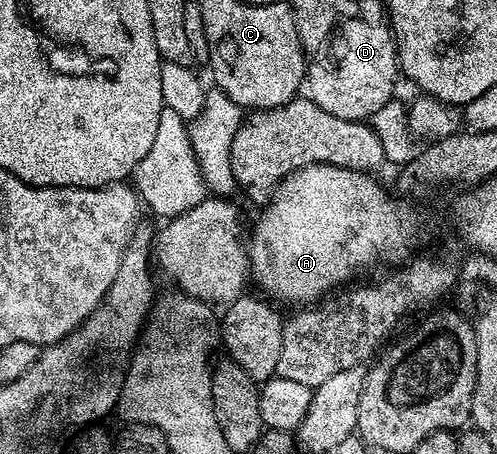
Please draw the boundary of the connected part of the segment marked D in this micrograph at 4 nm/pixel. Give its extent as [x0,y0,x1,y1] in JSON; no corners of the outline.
[305,17,400,122]

